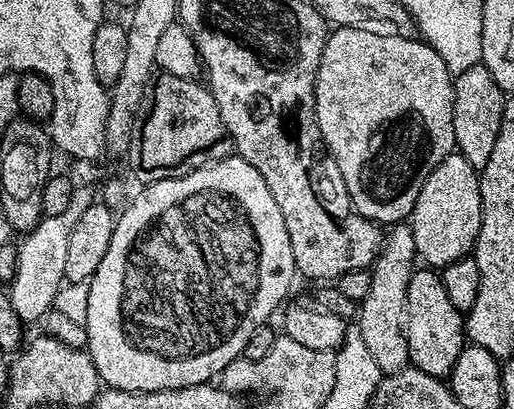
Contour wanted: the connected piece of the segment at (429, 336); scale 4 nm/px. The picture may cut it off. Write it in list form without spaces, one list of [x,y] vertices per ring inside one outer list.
[[[416,269],[408,281],[408,357],[409,366],[420,369],[432,377],[445,380],[456,365],[463,347],[467,346],[466,324],[463,312],[452,305],[448,292],[444,290],[441,274],[434,269]]]

